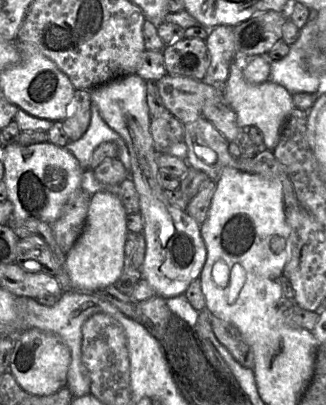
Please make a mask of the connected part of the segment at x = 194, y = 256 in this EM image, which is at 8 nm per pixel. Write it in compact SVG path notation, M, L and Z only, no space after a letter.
M136 73L116 78L89 91L100 116L124 141L129 157L129 178L139 196L146 243L141 275L164 299L185 293L190 283L199 278L206 261L206 247L200 224L185 211L169 204L157 181L159 167L150 132L151 115L146 97L146 81Z

